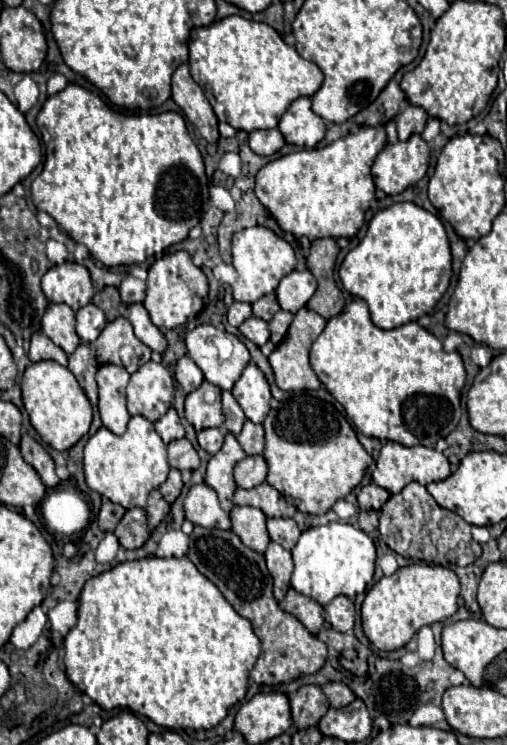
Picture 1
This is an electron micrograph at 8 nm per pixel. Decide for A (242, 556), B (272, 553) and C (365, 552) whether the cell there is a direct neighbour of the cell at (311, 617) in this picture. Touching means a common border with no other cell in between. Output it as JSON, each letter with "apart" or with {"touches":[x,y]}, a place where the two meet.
{"A":{"touches":[297,619]},"B":{"touches":[285,594]},"C":{"touches":[307,595]}}

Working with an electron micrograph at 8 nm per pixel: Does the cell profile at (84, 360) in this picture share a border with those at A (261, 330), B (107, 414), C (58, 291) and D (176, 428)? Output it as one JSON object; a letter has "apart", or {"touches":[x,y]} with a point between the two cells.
{"A":"apart","B":{"touches":[97,385]},"C":"apart","D":"apart"}

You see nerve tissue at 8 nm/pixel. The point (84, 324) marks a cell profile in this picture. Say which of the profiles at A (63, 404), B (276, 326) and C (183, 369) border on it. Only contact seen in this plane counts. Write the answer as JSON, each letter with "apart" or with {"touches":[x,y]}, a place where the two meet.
{"A":"apart","B":"apart","C":"apart"}

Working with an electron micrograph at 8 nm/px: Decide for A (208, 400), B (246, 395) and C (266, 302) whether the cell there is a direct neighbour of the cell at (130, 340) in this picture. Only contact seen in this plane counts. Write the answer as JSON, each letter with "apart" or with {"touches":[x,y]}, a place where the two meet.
{"A":"apart","B":"apart","C":"apart"}

